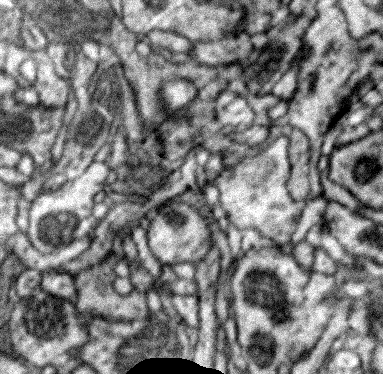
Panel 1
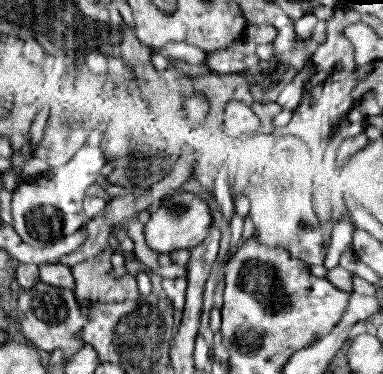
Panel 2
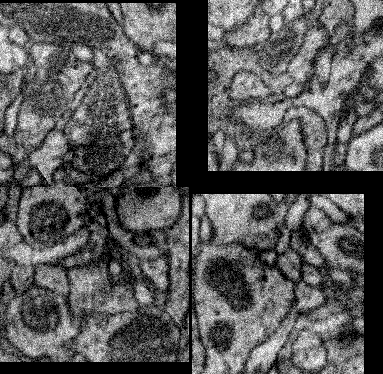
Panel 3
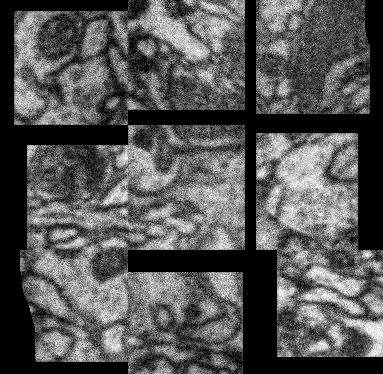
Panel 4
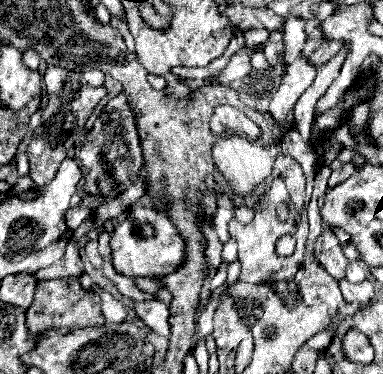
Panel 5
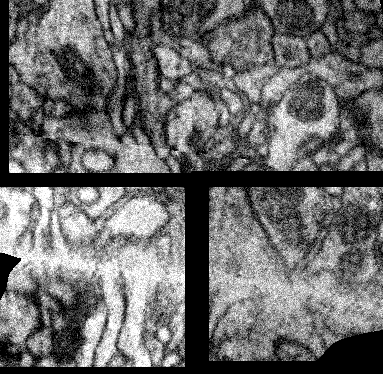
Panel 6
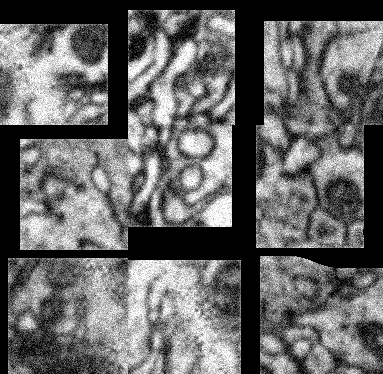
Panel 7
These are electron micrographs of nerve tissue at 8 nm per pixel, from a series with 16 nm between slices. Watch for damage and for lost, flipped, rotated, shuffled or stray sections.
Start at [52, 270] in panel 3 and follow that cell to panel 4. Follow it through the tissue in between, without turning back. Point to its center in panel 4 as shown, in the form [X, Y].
[95, 37]

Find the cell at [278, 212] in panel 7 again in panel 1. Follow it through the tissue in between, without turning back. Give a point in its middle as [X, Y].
[97, 297]

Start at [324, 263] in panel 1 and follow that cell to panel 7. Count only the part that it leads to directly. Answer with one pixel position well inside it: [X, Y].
[301, 347]

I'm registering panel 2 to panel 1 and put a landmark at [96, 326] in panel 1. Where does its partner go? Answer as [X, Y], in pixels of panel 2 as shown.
[93, 307]

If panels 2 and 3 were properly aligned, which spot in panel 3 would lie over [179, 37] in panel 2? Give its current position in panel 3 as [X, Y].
[167, 35]

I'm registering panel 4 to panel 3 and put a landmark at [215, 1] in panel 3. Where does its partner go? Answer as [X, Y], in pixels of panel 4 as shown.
[310, 205]

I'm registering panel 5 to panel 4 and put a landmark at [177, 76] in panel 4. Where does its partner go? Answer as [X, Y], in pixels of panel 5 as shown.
[95, 187]

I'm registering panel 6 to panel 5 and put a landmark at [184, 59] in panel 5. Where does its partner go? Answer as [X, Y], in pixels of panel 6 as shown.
[253, 309]

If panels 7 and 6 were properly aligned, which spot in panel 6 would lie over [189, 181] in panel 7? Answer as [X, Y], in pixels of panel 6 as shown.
[86, 197]

